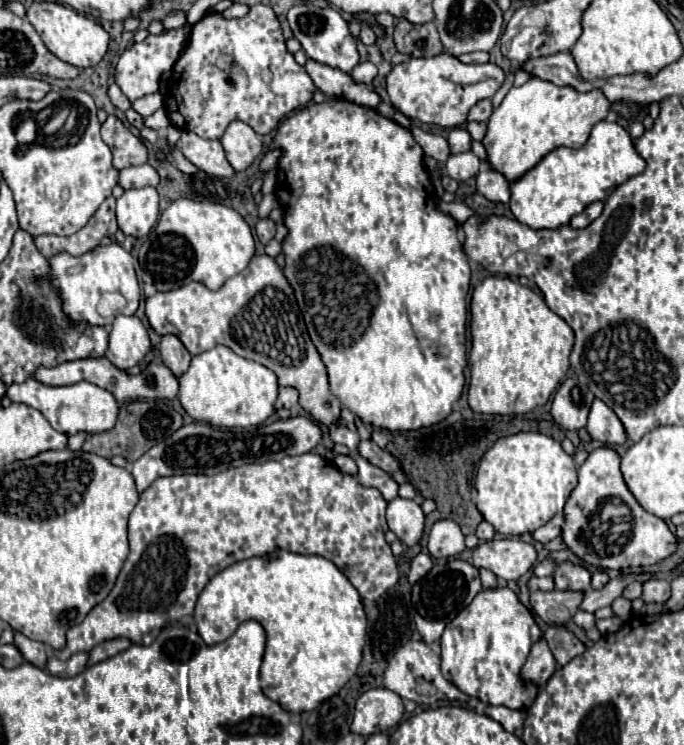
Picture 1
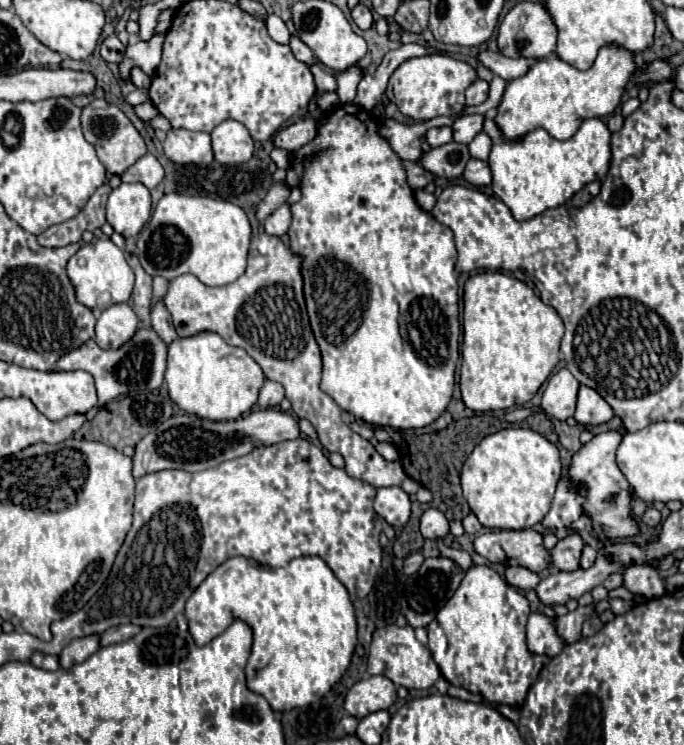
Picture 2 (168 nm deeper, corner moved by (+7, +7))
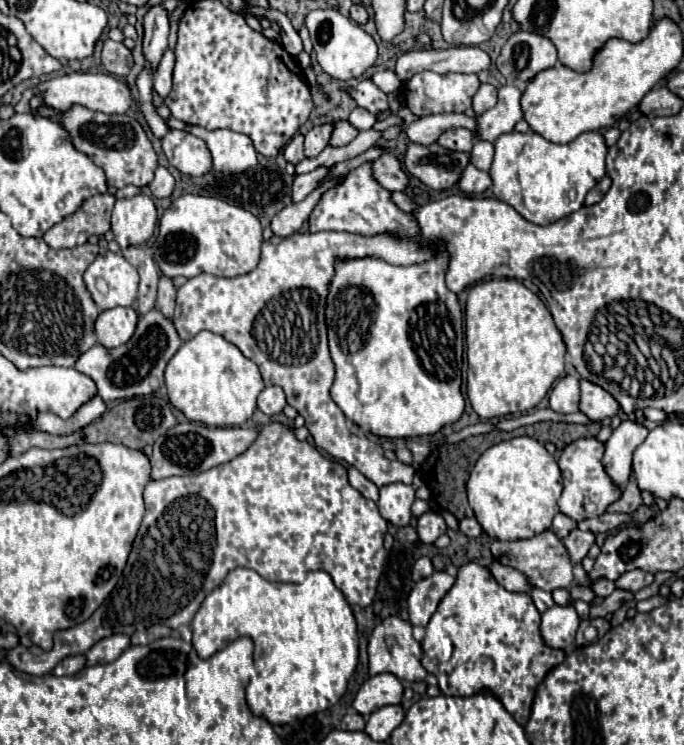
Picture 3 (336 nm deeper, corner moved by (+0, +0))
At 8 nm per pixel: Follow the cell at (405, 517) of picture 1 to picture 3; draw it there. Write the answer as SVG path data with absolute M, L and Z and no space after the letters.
M389 483L379 489L379 513L397 527L405 527L411 519L411 505L415 501L413 489L405 483Z

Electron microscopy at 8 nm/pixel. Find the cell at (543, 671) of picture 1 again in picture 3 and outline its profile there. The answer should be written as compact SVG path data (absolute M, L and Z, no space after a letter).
M553 605L543 613L541 635L549 647L569 649L579 627L579 615L573 605Z

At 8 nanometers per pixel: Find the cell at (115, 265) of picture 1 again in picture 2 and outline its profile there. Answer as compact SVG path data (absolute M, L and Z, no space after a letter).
M96 240L92 244L84 244L70 260L68 260L68 266L66 266L66 272L68 272L68 278L74 286L74 292L76 292L76 300L80 304L84 304L86 308L94 310L96 308L96 298L110 290L112 294L112 300L114 302L128 302L130 294L132 294L132 286L134 286L134 272L130 270L126 258L124 258L124 252L110 240Z

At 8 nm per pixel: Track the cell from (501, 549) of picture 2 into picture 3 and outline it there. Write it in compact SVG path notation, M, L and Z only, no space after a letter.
M551 529L531 539L523 539L523 541L493 541L491 553L503 565L521 569L521 573L525 573L531 587L551 593L555 589L569 589L573 583L573 563L567 555L563 541Z

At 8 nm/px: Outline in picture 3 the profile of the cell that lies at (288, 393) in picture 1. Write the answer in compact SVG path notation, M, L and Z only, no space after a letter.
M267 385L267 387L259 393L259 397L257 397L257 407L259 407L265 415L269 415L269 417L281 413L285 405L287 405L285 393L283 393L283 389L277 387L277 385Z

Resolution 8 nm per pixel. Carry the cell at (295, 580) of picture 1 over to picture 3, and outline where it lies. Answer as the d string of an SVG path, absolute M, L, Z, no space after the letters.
M237 567L229 571L225 581L215 587L199 607L193 623L193 647L201 659L221 651L237 637L251 637L255 643L257 675L247 685L247 705L255 717L271 725L285 725L301 717L325 711L335 705L357 667L357 623L343 593L335 587L325 571L311 571L303 583L273 583L257 575L253 569Z

